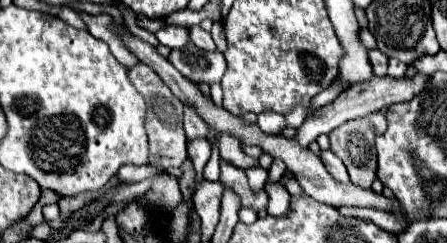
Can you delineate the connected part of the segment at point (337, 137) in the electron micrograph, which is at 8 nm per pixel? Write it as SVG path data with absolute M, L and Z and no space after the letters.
M373 112L365 118L357 118L357 120L349 120L341 126L337 126L337 130L333 130L333 134L329 134L329 144L331 150L343 160L349 178L353 184L361 186L361 188L371 188L371 182L377 176L377 152L375 152L375 136L383 134L387 130L387 120L381 112Z

